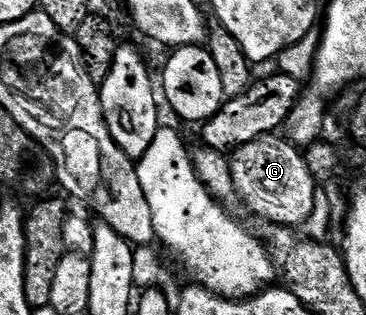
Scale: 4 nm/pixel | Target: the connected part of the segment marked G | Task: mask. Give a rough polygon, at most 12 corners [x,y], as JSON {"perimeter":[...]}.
{"perimeter":[[287,137],[231,151],[232,179],[265,223],[303,227],[318,182]]}

